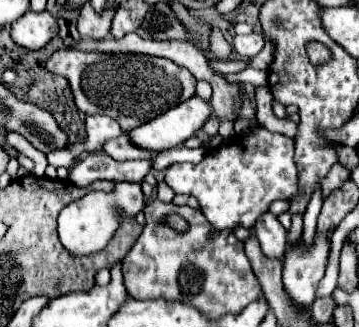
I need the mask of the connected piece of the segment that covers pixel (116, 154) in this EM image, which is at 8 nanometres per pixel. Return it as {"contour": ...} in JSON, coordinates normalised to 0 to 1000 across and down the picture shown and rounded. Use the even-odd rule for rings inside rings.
{"contour":[[[348,407],[331,413],[331,419],[320,419],[320,425],[304,425],[304,437],[287,443],[287,462],[304,480],[326,486],[326,492],[354,492],[354,486],[426,486],[432,480],[432,468],[398,462],[398,456],[365,443],[365,431],[359,431],[359,419]]]}

